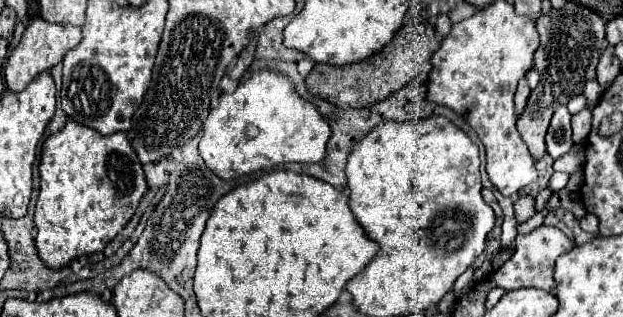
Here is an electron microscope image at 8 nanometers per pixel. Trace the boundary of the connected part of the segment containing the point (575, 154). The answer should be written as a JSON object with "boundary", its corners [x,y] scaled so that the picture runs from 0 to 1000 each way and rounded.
{"boundary":[[[918,457],[918,470],[909,489],[889,508],[889,539],[925,546],[925,539],[934,539],[934,527],[937,527],[937,464],[934,457]]]}

